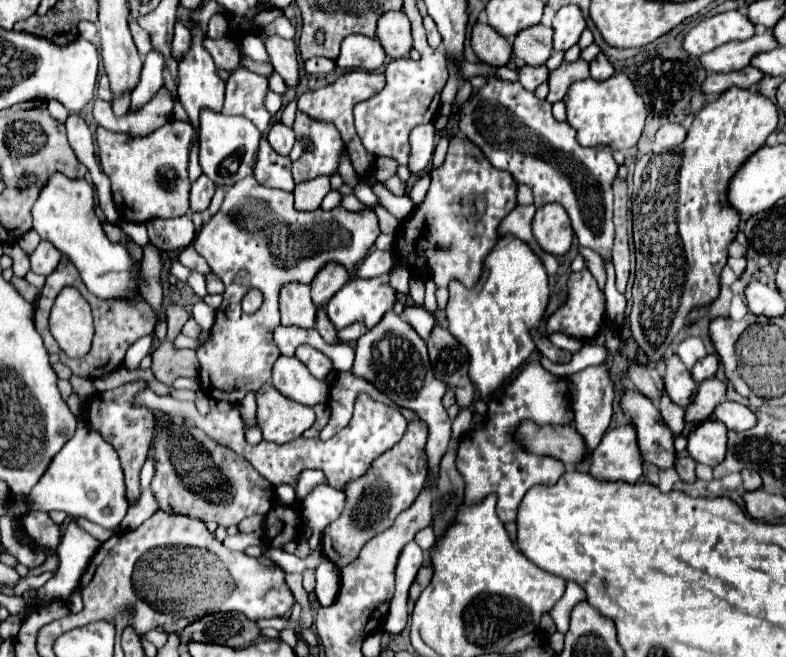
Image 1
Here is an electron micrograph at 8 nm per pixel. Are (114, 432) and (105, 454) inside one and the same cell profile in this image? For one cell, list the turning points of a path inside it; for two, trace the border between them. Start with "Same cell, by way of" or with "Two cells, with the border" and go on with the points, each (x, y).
Two cells, with the border (85, 416), (88, 419), (89, 425), (100, 432), (104, 440), (112, 444), (114, 450), (118, 453), (125, 476), (127, 497), (131, 505)

